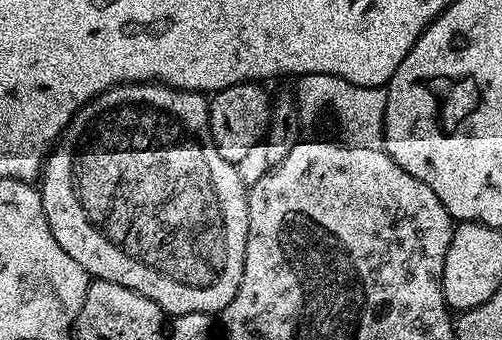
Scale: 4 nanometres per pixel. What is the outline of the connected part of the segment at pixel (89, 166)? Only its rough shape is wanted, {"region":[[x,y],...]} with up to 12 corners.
{"region":[[122,83],[39,176],[55,241],[166,316],[237,296],[209,99]]}

